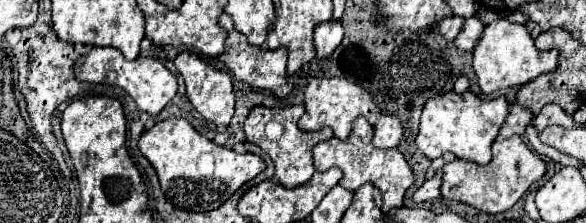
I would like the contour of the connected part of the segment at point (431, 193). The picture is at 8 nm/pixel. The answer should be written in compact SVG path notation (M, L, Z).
M437 170L433 178L425 180L423 186L419 186L419 188L415 190L413 200L415 200L415 202L425 202L425 200L435 200L435 198L439 198L439 194L441 194L441 182L443 182L443 174L441 174L441 170Z

